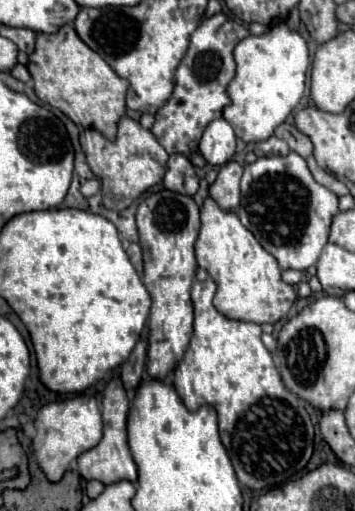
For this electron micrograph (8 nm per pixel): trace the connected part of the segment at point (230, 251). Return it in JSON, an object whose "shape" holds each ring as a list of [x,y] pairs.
{"shape":[[[207,196],[201,206],[201,230],[195,242],[195,256],[197,264],[203,266],[217,282],[215,308],[221,314],[227,314],[227,318],[255,324],[275,324],[287,316],[297,298],[293,286],[281,280],[281,270],[275,258],[263,250],[235,212],[221,210],[211,196]]]}

